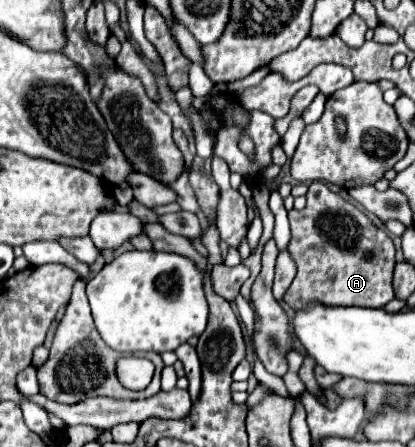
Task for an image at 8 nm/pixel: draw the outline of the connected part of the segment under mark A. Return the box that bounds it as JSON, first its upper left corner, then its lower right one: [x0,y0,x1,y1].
[284,182,394,308]

